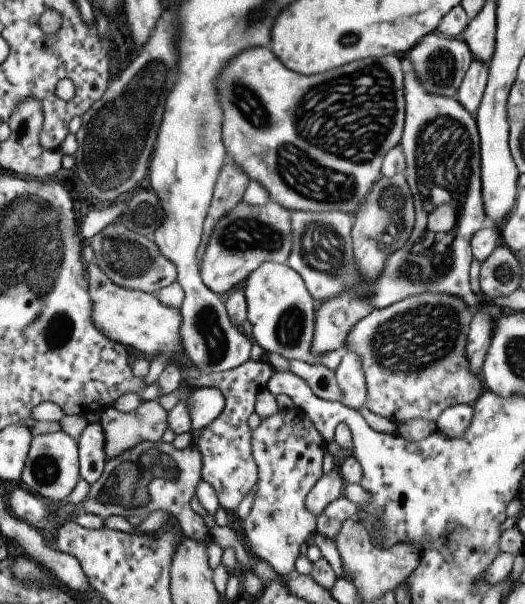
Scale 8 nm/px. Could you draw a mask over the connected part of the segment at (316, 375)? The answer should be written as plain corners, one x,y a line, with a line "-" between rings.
290,361
288,365
290,365
288,371
302,377
318,399
322,399
322,401
340,401
342,399
340,389
336,385
336,375
332,369
326,369
320,363
308,365
302,361

